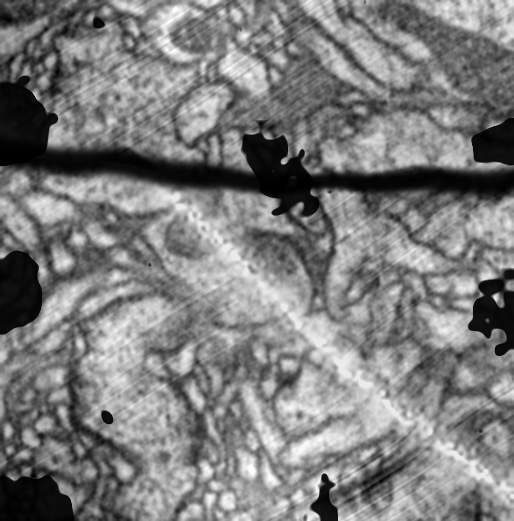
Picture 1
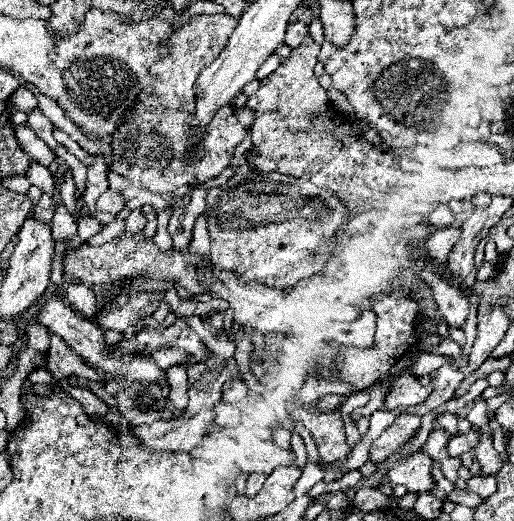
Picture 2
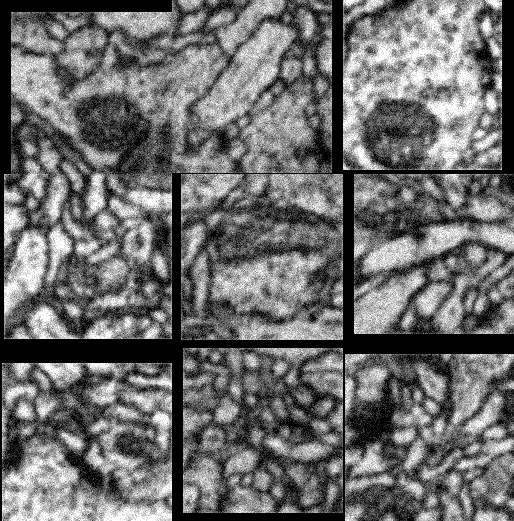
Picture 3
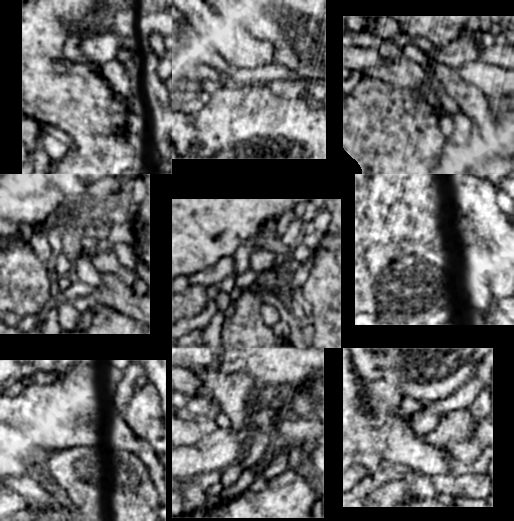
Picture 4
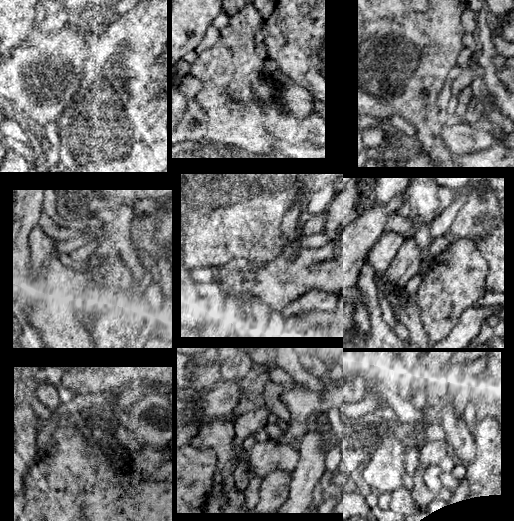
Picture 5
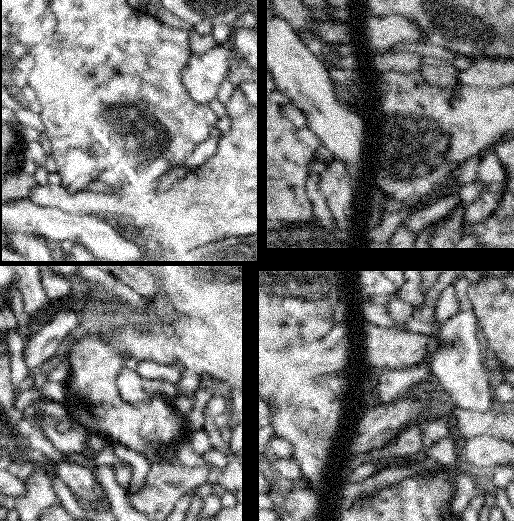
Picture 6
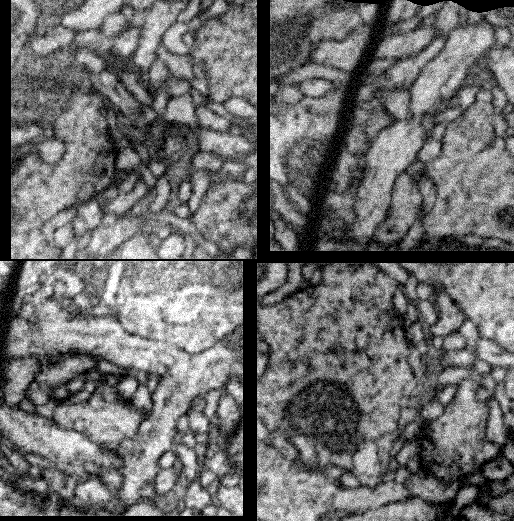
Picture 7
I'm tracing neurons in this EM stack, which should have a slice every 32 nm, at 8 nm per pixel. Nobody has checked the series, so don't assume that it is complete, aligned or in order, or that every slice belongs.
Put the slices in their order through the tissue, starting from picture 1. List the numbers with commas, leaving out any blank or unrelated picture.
1, 4, 7, 6, 2, 3, 5

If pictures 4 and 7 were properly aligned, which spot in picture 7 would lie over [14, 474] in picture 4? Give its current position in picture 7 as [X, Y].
[75, 26]

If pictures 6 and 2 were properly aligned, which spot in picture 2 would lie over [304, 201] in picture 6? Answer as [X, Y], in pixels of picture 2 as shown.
[253, 153]

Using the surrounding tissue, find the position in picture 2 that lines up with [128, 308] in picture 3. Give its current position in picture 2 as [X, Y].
[136, 289]

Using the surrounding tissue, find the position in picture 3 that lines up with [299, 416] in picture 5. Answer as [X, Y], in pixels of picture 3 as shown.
[285, 465]

